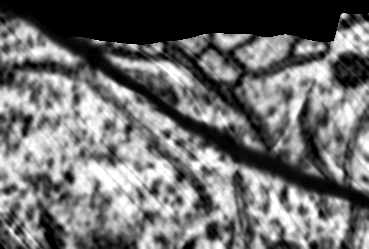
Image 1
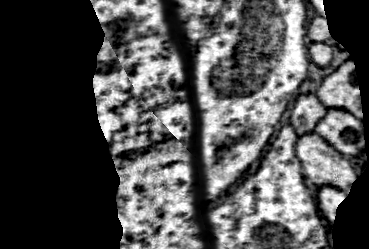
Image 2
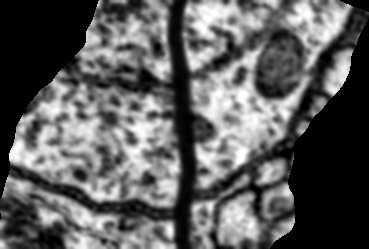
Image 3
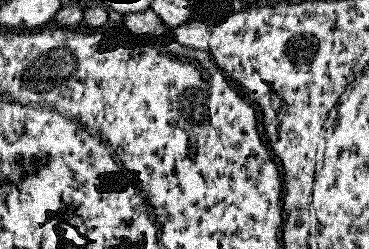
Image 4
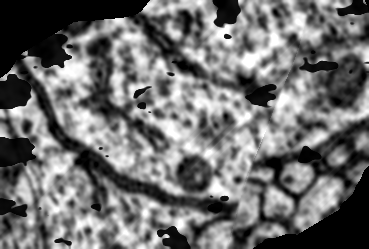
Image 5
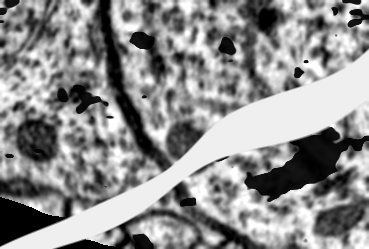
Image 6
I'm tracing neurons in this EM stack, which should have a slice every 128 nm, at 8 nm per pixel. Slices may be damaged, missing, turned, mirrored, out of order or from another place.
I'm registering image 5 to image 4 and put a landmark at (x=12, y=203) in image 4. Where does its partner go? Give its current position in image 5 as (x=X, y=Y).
(x=292, y=3)

